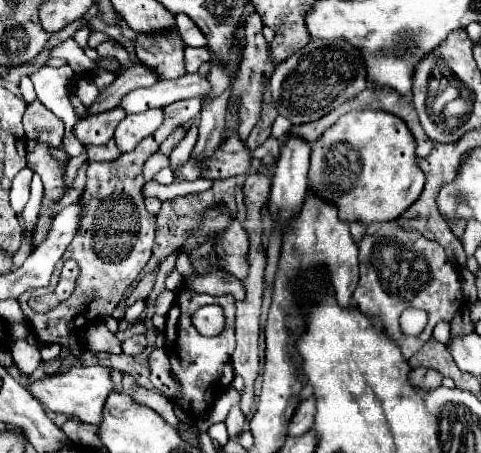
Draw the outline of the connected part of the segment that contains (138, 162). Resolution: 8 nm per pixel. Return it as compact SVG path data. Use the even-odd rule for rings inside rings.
M185 99L179 103L171 103L163 109L163 125L149 137L145 137L133 151L121 153L113 161L103 161L103 163L91 163L87 169L87 189L81 195L81 205L83 205L83 215L81 223L77 229L77 235L73 237L71 245L59 259L55 267L53 281L47 291L51 291L57 283L59 269L67 259L75 259L81 269L81 277L77 281L75 293L69 297L69 301L57 305L49 313L35 313L29 309L29 293L25 293L19 301L21 311L37 339L39 345L51 345L57 343L73 357L81 357L85 351L85 345L79 341L79 331L85 327L101 321L101 317L111 315L117 305L123 301L125 291L133 285L137 275L143 271L151 257L151 247L155 239L155 217L145 209L145 197L141 193L145 179L143 179L143 165L153 155L159 145L173 133L177 127L189 125L201 109L201 99ZM91 299L91 301L85 301ZM35 327L35 329L33 329Z

